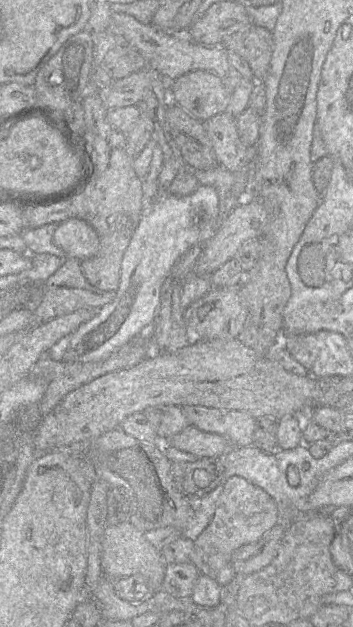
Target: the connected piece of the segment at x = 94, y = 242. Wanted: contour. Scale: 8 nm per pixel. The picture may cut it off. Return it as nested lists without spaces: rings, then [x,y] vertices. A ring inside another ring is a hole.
[[[70,218],[56,225],[54,243],[67,257],[84,260],[94,257],[100,236],[85,220]]]

